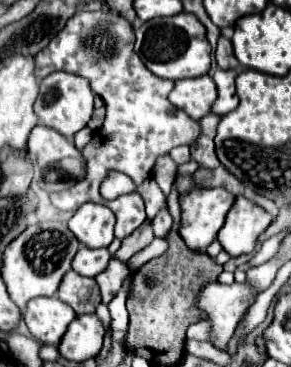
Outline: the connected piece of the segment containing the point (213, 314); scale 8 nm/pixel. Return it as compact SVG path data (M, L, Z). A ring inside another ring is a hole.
M212 282L208 284L198 298L198 308L206 312L206 318L212 322L210 342L224 350L238 326L242 314L254 304L254 290L246 284L234 282L232 286Z

